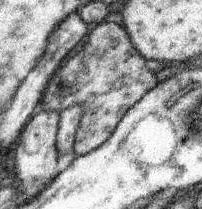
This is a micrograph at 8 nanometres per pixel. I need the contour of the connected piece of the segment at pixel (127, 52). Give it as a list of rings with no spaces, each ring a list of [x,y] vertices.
[[[105,22],[91,28],[87,43],[51,78],[39,109],[61,112],[81,105],[83,115],[77,132],[75,151],[85,155],[101,147],[114,134],[123,116],[159,85],[156,73],[146,66],[146,58],[131,41],[126,28]]]

